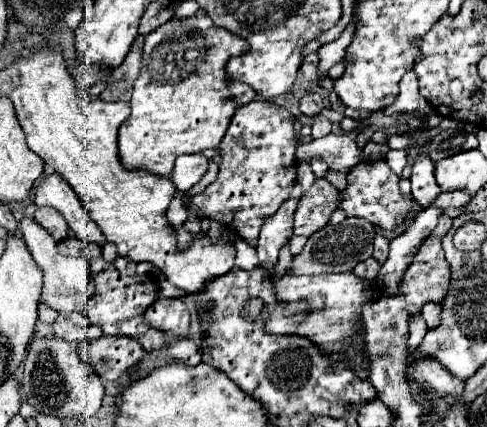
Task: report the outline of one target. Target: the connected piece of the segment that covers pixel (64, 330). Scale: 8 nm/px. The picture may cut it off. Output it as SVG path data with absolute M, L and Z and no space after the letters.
M72 312L70 314L59 314L53 324L53 333L57 337L69 339L69 341L85 341L85 329L89 325L87 315L82 312Z

